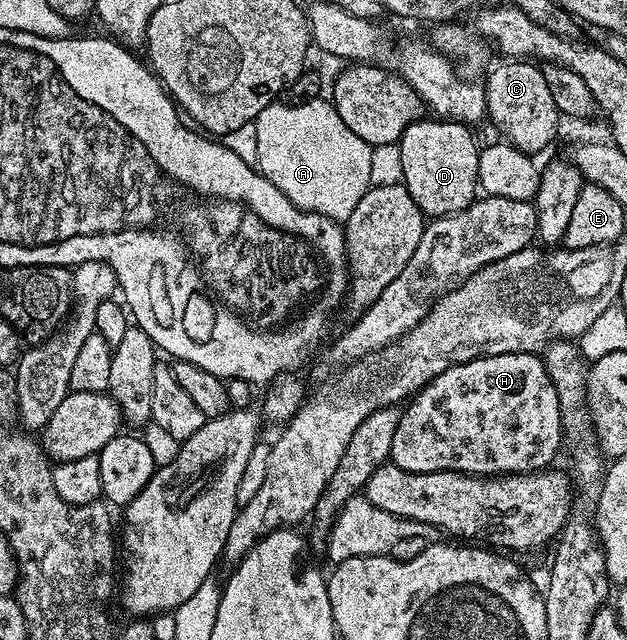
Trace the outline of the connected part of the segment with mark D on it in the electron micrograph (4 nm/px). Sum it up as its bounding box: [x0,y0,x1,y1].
[397,117,481,216]

